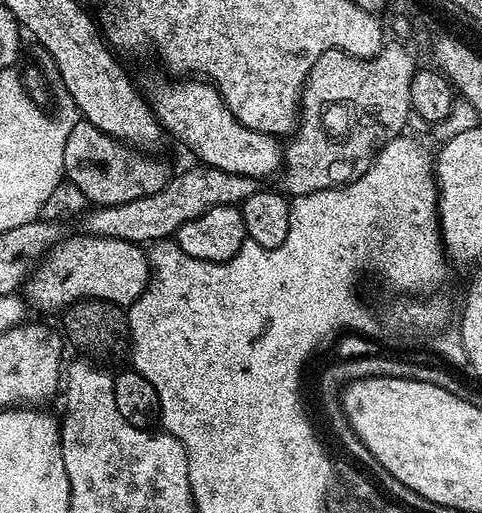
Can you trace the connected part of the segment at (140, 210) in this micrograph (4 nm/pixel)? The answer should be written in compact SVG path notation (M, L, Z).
M207 166L195 167L186 169L181 176L173 175L168 181L168 186L158 190L152 196L134 198L134 202L125 204L93 207L83 217L84 224L88 227L85 228L87 235L128 240L131 244L141 246L148 246L153 242L164 242L175 237L176 231L186 222L206 214L206 210L214 206L231 204L239 206L246 198L250 198L250 194L258 190L258 181L254 178L226 174L226 170Z

